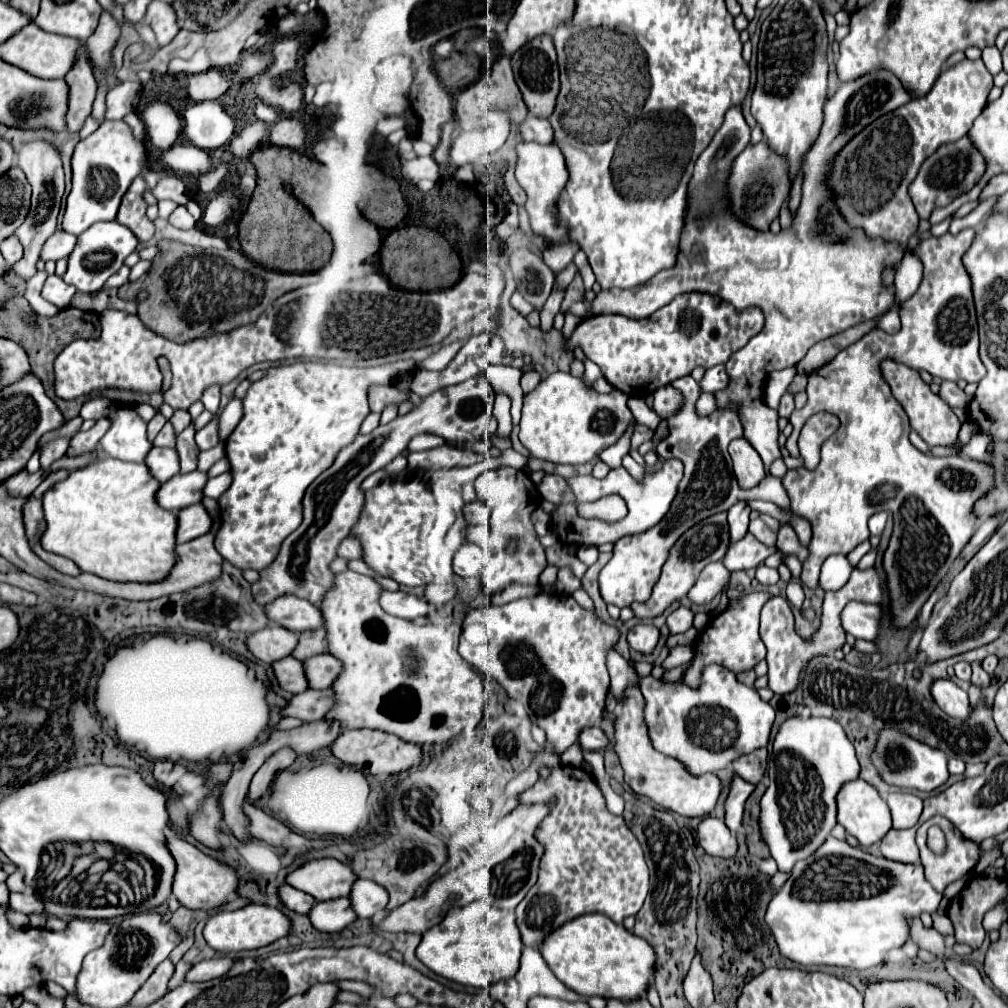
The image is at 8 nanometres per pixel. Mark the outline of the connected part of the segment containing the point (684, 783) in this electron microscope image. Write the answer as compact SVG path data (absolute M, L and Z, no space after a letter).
M629 685L623 691L623 699L615 717L615 741L613 751L619 757L619 763L625 773L625 783L633 789L633 793L649 797L653 803L671 809L683 817L705 817L713 811L719 793L721 781L715 773L705 773L701 777L689 775L677 759L671 759L653 749L647 739L647 727L643 721L643 697L637 685Z

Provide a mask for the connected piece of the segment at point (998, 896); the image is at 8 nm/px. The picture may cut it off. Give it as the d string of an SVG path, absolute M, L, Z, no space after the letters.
M979 877L971 879L965 889L961 889L947 907L947 917L955 929L955 941L965 943L971 949L979 949L985 939L985 929L981 925L983 915L1007 895L1007 883L1003 879Z

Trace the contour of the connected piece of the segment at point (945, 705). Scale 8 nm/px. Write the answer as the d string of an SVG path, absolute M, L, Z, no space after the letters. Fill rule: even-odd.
M937 679L931 685L931 697L935 697L939 709L951 717L965 719L973 711L967 693L961 687L957 687L951 679Z

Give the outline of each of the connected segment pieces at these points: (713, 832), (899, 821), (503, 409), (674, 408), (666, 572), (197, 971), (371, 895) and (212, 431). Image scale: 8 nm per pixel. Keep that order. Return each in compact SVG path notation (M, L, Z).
M705 817L699 823L697 829L697 837L701 847L709 853L709 855L717 855L717 857L731 857L737 851L737 841L735 837L729 833L727 825L717 819L717 817Z
M891 793L887 805L891 809L895 829L907 829L917 825L923 811L923 801L911 793Z
M497 391L493 415L495 415L495 419L499 421L497 435L501 435L501 437L507 437L507 435L511 433L511 415L509 415L509 409L511 409L511 399L509 399L505 393Z
M673 385L661 387L655 395L653 395L653 409L657 411L657 415L661 419L667 419L671 415L675 415L679 411L679 407L683 407L683 395L681 391L677 391Z
M717 513L711 515L707 519L703 519L701 523L693 525L671 549L671 555L667 559L667 563L663 565L661 577L653 587L653 595L645 601L645 603L633 603L633 611L635 617L639 619L651 619L661 615L673 601L683 599L687 595L687 591L695 585L701 569L713 561L721 561L727 553L729 547L729 525L727 525L727 513Z
M209 959L209 961L201 961L197 965L193 965L187 973L185 973L185 981L197 983L197 981L209 981L215 977L221 977L227 973L227 969L231 969L233 959Z
M357 879L349 893L351 909L355 911L355 915L359 919L369 919L377 911L385 909L385 905L389 901L387 897L389 895L383 887L379 887L375 881L367 881L367 879Z
M213 419L213 421L211 421L207 427L203 427L201 431L197 431L195 441L197 441L199 451L207 451L207 449L215 447L215 445L219 443L219 435L217 435L217 419Z

